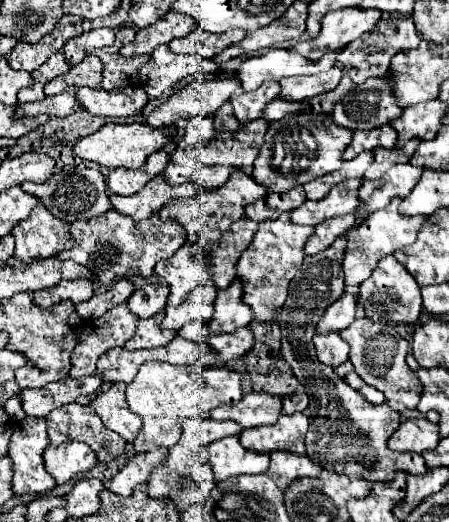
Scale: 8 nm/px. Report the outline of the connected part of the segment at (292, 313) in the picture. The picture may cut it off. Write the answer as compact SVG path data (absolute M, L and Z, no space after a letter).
M345 234L339 236L327 250L317 256L305 256L297 276L289 284L289 296L279 312L281 326L281 356L291 366L295 378L309 394L309 432L305 438L307 456L319 462L323 468L347 474L365 476L369 482L391 480L395 470L419 472L419 454L415 452L393 452L387 448L389 436L399 428L401 414L389 404L371 404L363 394L351 388L345 378L335 374L335 366L321 364L315 356L313 334L319 320L321 308L327 308L345 290L341 264L345 256Z

